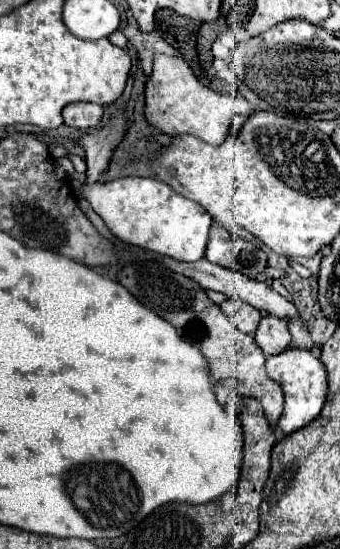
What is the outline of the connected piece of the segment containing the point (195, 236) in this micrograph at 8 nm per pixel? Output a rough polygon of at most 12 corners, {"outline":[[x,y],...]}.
{"outline":[[155,177],[79,195],[125,243],[175,261],[205,255],[211,215]]}

